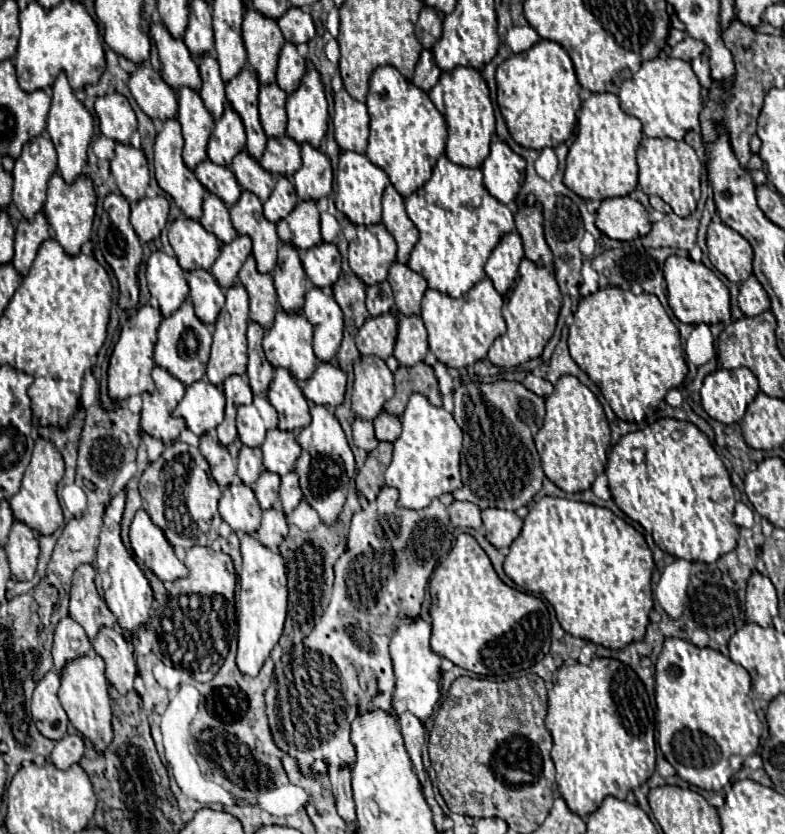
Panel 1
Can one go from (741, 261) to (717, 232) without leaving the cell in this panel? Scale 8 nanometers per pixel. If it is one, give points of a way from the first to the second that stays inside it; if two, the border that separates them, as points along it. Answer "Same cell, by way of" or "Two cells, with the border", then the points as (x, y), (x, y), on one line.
Same cell, by way of (728, 245)

